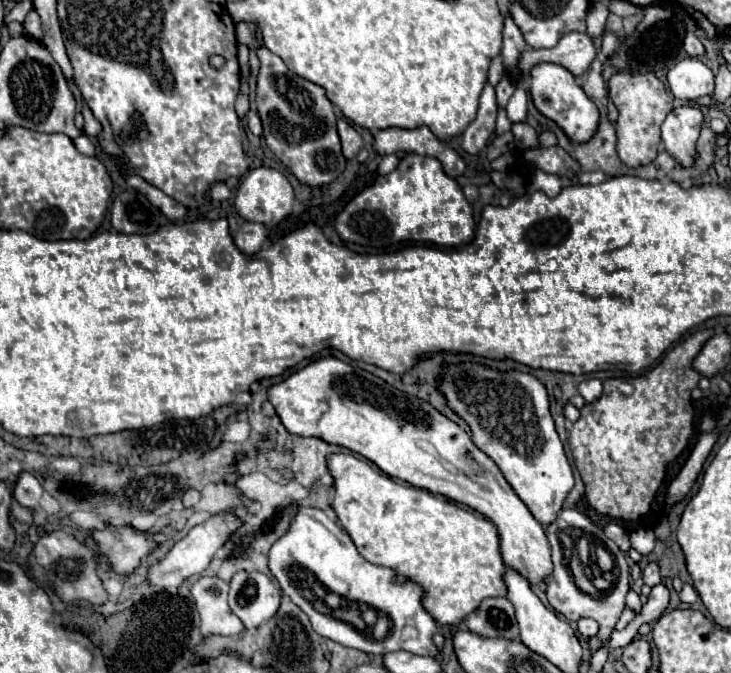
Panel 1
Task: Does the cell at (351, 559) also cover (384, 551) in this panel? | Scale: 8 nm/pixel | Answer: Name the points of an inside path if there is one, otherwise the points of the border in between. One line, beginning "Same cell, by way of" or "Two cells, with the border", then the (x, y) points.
Two cells, with the border (337, 523), (350, 536), (352, 543), (354, 543), (360, 555), (366, 561), (374, 565), (389, 567), (396, 575), (412, 580)

